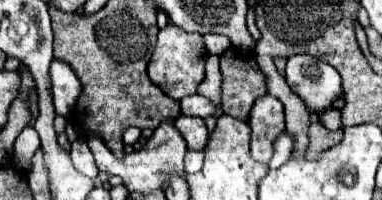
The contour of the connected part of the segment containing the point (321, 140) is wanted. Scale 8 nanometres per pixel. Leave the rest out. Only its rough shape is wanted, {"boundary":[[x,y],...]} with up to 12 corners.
{"boundary":[[310,122],[308,158],[340,144],[342,130]]}

